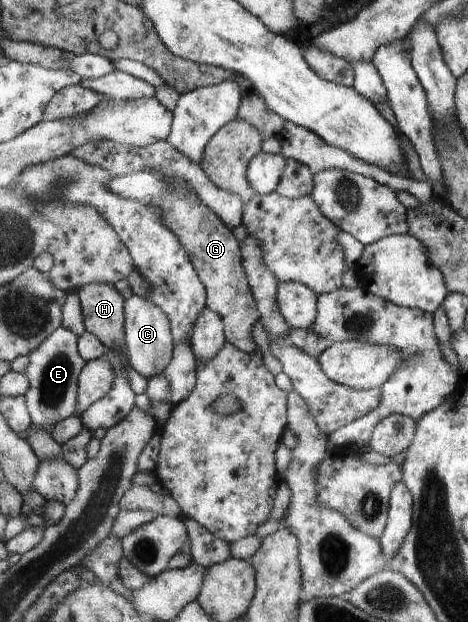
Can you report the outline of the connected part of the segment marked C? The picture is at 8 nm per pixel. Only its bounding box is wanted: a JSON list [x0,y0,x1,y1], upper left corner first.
[125,295,175,378]

